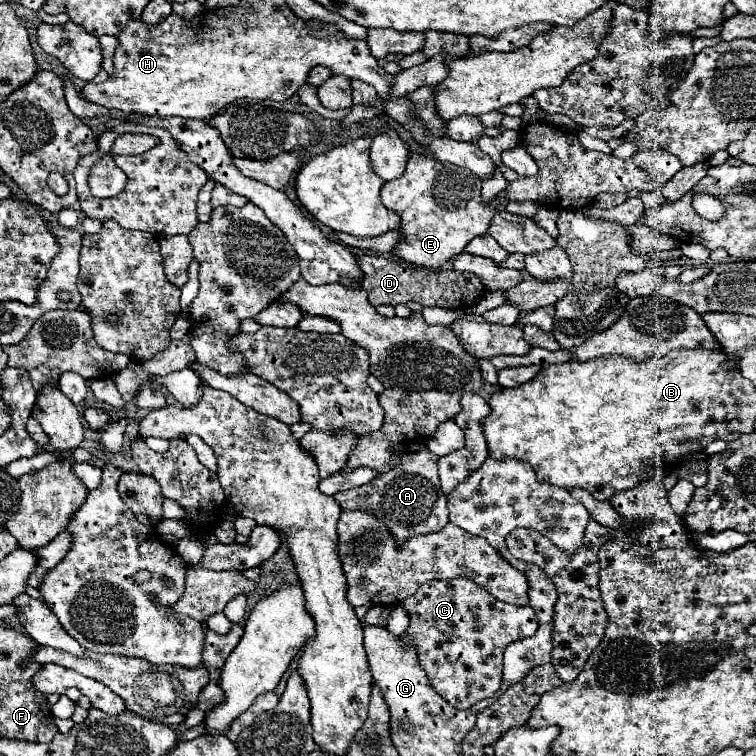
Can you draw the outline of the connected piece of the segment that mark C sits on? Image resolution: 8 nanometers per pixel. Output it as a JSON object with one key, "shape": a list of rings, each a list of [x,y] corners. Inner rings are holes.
{"shape":[[[466,576],[454,578],[452,582],[428,582],[402,604],[410,612],[410,626],[404,632],[404,640],[418,646],[418,660],[424,666],[432,686],[436,686],[436,692],[454,708],[472,708],[478,700],[492,698],[502,682],[504,648],[516,640],[532,636],[538,630],[538,620],[530,606],[504,604]]]}

